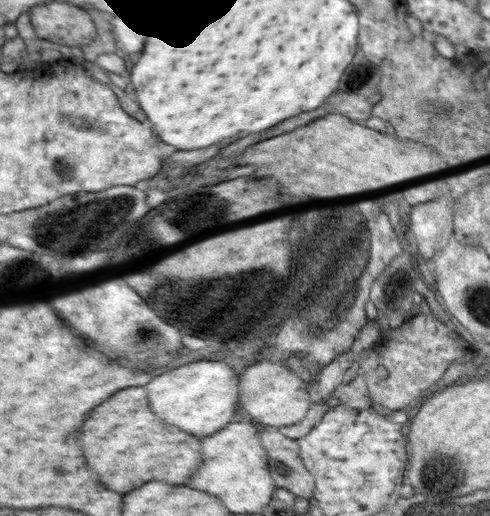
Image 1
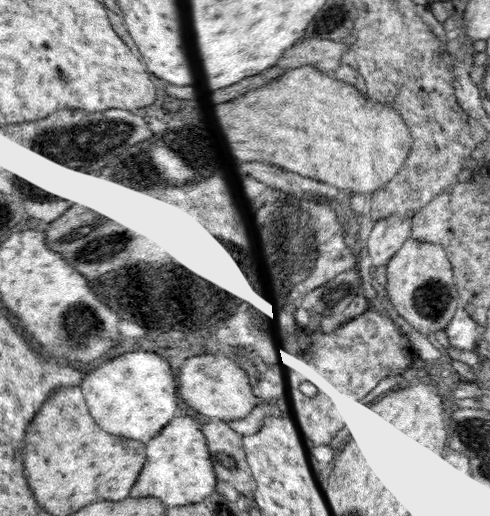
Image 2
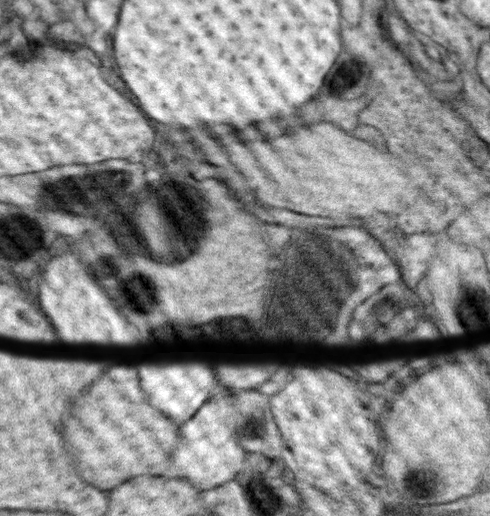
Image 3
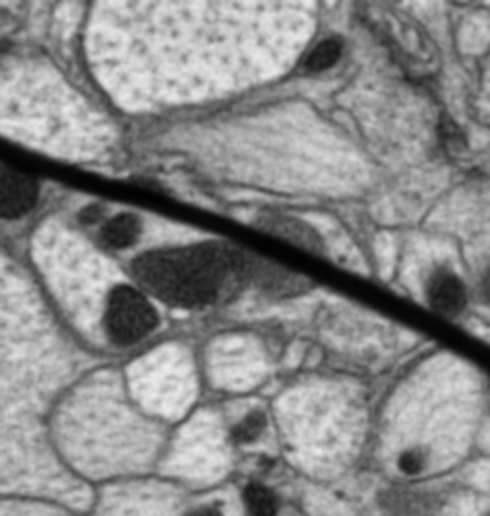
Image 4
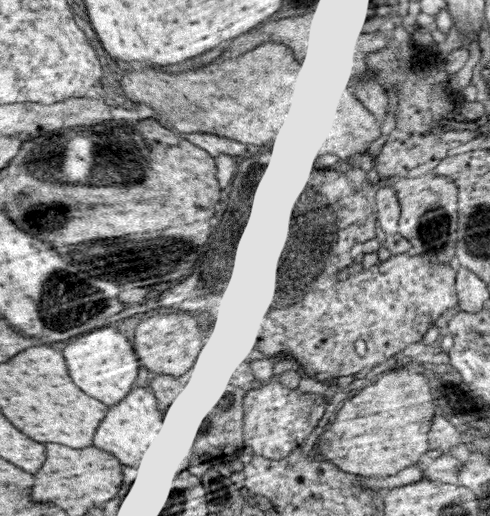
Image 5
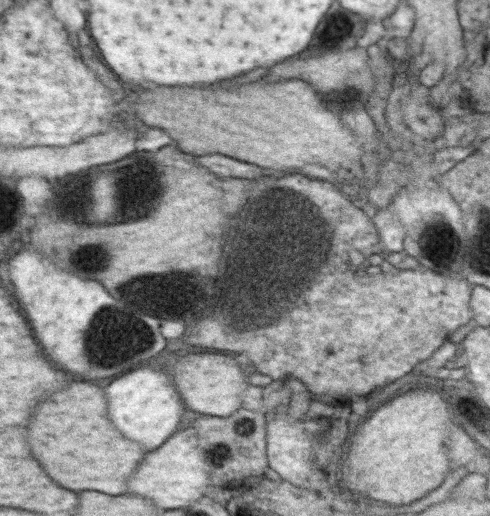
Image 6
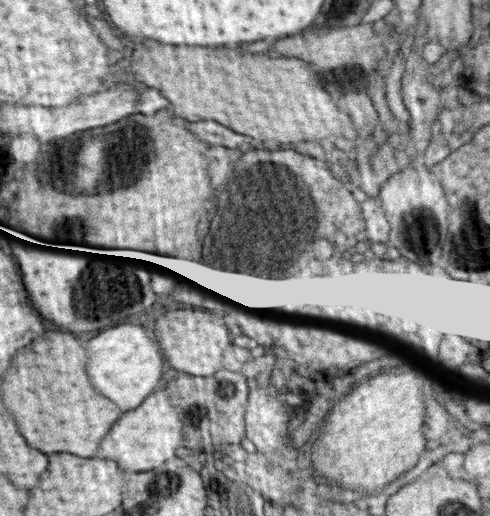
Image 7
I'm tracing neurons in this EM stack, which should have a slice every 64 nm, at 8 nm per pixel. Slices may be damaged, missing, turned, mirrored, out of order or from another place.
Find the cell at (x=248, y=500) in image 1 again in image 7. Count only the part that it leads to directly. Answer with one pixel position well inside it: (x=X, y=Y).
(x=143, y=440)

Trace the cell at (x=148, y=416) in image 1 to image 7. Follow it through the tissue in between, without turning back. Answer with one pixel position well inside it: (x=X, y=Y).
(x=45, y=388)

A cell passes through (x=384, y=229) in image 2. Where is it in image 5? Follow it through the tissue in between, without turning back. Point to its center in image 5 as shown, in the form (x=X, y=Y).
(x=388, y=214)

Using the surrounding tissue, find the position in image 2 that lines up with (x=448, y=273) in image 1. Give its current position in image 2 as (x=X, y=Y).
(x=404, y=274)

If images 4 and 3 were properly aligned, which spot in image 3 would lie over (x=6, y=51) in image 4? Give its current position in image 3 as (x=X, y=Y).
(x=41, y=44)

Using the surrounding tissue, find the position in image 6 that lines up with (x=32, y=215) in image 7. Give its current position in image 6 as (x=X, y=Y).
(x=46, y=246)

